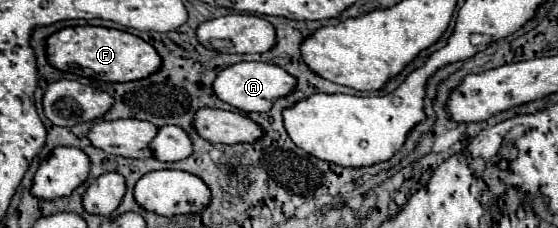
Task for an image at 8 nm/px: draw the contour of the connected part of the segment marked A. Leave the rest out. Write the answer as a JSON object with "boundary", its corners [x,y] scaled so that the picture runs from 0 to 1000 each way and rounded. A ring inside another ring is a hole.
{"boundary":[[[428,272],[403,307],[396,307],[382,360],[382,404],[392,439],[414,456],[435,491],[482,491],[489,439],[500,421],[514,421],[525,395],[525,333],[518,333],[507,298],[478,281],[478,272]]]}

